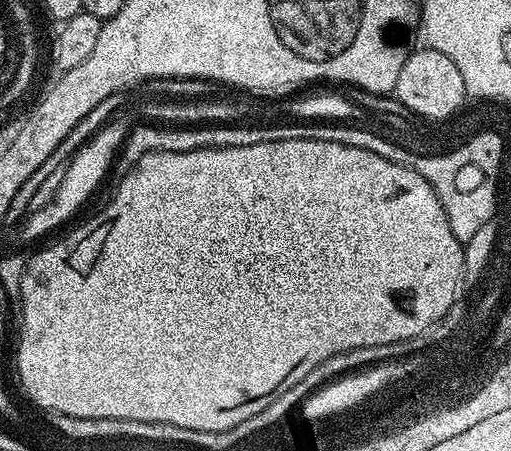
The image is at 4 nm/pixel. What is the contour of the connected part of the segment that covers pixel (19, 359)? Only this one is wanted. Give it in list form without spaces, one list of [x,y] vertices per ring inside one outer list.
[[[274,140],[246,144],[242,148],[202,148],[194,152],[154,152],[142,156],[142,160],[129,174],[119,179],[120,187],[112,194],[112,199],[97,212],[93,218],[76,226],[65,238],[49,244],[45,250],[37,252],[33,258],[27,259],[24,275],[20,281],[20,347],[16,350],[16,370],[20,373],[20,382],[28,393],[28,398],[44,412],[64,413],[72,417],[113,418],[114,420],[162,421],[163,424],[174,424],[179,428],[196,429],[198,432],[222,432],[242,424],[242,420],[250,420],[250,416],[258,416],[262,408],[274,404],[282,392],[294,388],[298,380],[310,376],[318,364],[325,362],[330,356],[341,354],[354,348],[370,348],[391,342],[410,340],[418,336],[426,328],[437,325],[442,316],[445,317],[453,306],[457,295],[456,285],[458,274],[464,266],[465,243],[458,241],[454,232],[450,232],[448,217],[444,205],[434,192],[431,184],[418,172],[406,168],[402,164],[394,164],[382,156],[374,156],[374,152],[366,152],[366,148],[354,148],[337,142],[326,140]]]

